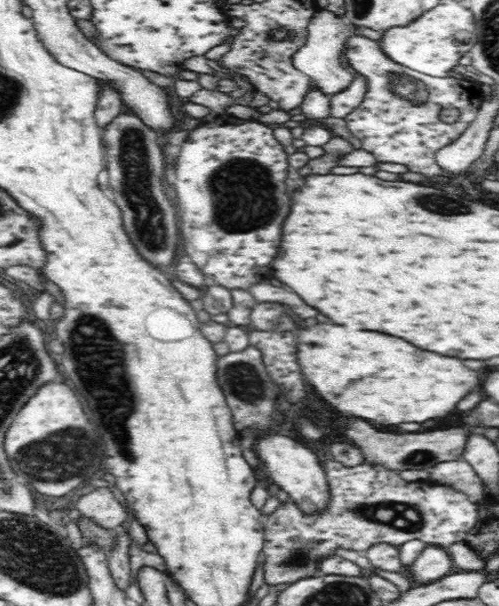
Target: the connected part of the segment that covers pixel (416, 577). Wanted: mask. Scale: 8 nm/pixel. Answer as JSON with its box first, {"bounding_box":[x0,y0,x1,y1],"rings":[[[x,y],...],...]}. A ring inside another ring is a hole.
{"bounding_box":[401,546,455,586],"rings":[[[428,546],[409,567],[401,572],[407,577],[411,586],[418,586],[434,583],[440,578],[452,574],[455,570],[447,550]]]}

